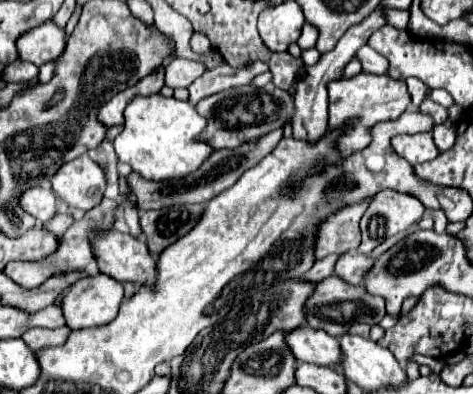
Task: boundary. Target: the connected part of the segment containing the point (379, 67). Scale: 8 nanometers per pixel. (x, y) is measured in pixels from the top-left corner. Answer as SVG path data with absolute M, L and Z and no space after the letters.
M364 45L356 53L356 59L362 63L362 69L368 73L386 73L388 69L388 59L378 59L378 53L370 45Z

